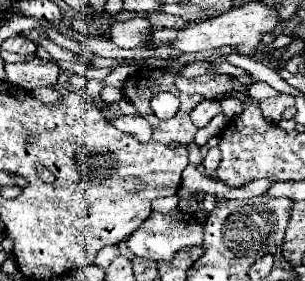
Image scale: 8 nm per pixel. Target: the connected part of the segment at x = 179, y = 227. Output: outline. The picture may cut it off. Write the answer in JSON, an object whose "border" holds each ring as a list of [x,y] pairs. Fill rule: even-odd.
{"border":[[[178,209],[170,214],[153,211],[151,220],[147,220],[147,224],[143,224],[143,228],[137,228],[129,236],[127,246],[133,256],[141,256],[141,258],[155,260],[155,262],[169,262],[169,260],[173,260],[175,252],[189,248],[189,246],[201,246],[203,236],[203,224],[197,224],[197,219],[193,214]]]}

